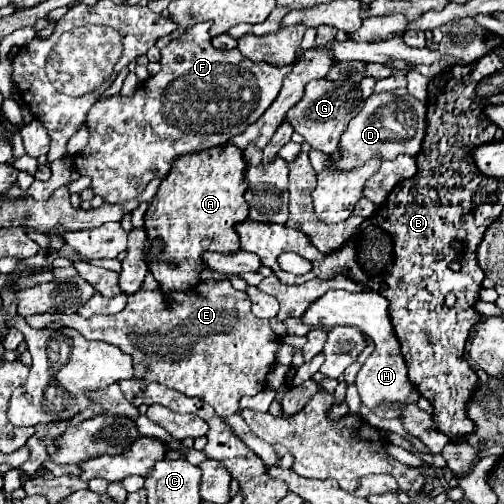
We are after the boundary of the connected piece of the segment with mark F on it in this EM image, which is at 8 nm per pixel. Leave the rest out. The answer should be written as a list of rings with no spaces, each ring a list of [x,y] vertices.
[[[210,22],[197,23],[185,34],[173,38],[161,50],[161,72],[141,82],[133,96],[111,96],[97,100],[87,114],[89,142],[83,152],[73,156],[73,168],[81,176],[91,178],[93,194],[101,196],[105,202],[127,202],[145,190],[153,178],[165,178],[169,174],[171,162],[177,156],[199,152],[205,148],[219,146],[231,136],[243,132],[247,124],[259,120],[259,116],[271,106],[277,98],[283,78],[291,72],[291,66],[271,66],[265,62],[251,62],[235,50],[217,50],[211,44]]]

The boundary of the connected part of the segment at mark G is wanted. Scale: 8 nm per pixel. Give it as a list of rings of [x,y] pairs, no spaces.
[[[313,80],[307,84],[303,100],[287,112],[285,120],[293,126],[295,132],[305,136],[311,148],[323,154],[331,154],[337,150],[337,144],[339,144],[337,138],[347,130],[347,124],[355,118],[355,112],[359,112],[359,106],[363,106],[359,84]]]

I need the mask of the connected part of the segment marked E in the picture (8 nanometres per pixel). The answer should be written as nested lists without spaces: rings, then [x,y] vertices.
[[[205,276],[197,288],[189,292],[165,294],[161,290],[139,290],[129,296],[127,306],[115,316],[95,314],[85,320],[79,314],[47,314],[47,318],[55,324],[77,330],[87,340],[101,340],[119,346],[133,358],[133,374],[137,378],[165,384],[185,396],[197,396],[211,404],[219,416],[239,412],[239,400],[243,396],[255,396],[265,388],[265,376],[275,362],[275,350],[279,346],[279,338],[269,328],[269,320],[253,316],[251,300],[245,292],[235,290],[229,280],[217,282]]]

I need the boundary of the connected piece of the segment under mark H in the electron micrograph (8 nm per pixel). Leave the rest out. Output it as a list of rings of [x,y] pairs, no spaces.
[[[329,290],[327,296],[321,296],[315,304],[307,308],[303,314],[303,322],[311,328],[333,328],[341,324],[355,326],[365,334],[371,336],[375,342],[375,352],[369,356],[369,360],[363,364],[361,372],[357,374],[357,388],[359,396],[365,406],[369,406],[375,414],[381,418],[399,418],[399,408],[385,408],[383,402],[399,402],[399,404],[411,404],[419,400],[419,392],[411,388],[411,382],[407,380],[407,364],[401,356],[401,344],[399,338],[393,332],[393,326],[389,322],[387,312],[389,300],[379,296],[377,292],[345,292],[345,290]]]

